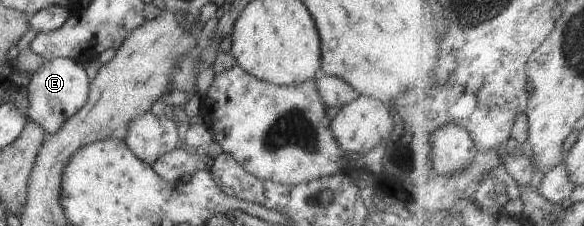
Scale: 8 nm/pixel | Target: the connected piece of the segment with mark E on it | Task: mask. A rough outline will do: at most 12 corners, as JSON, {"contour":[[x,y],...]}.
{"contour":[[71,58],[44,60],[27,85],[27,120],[46,136],[86,101]]}

